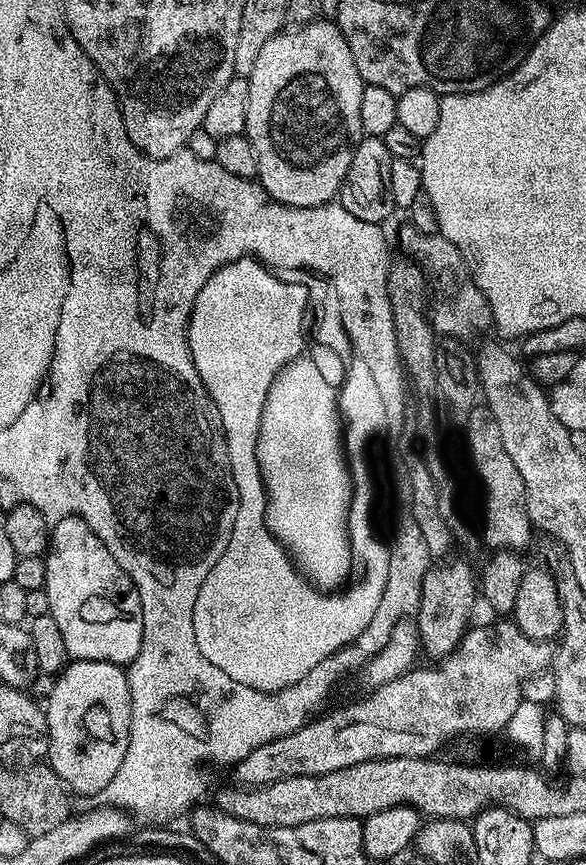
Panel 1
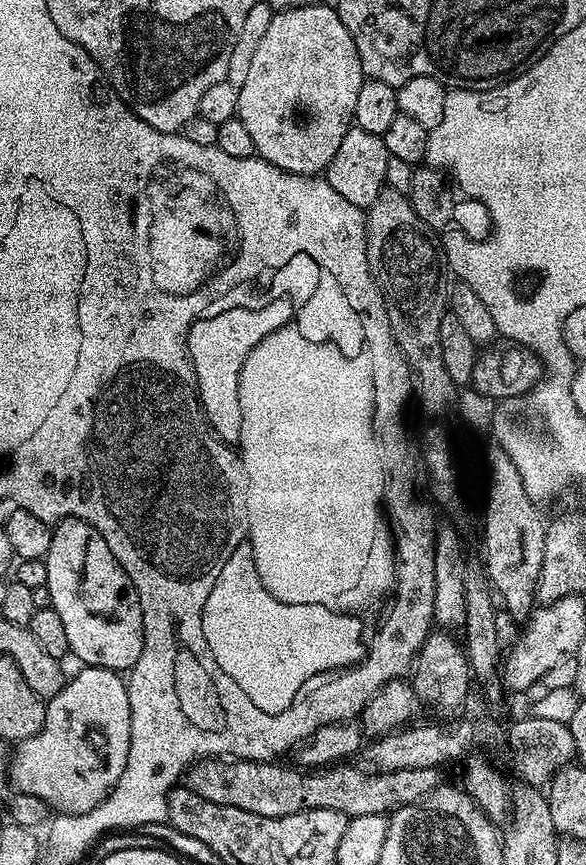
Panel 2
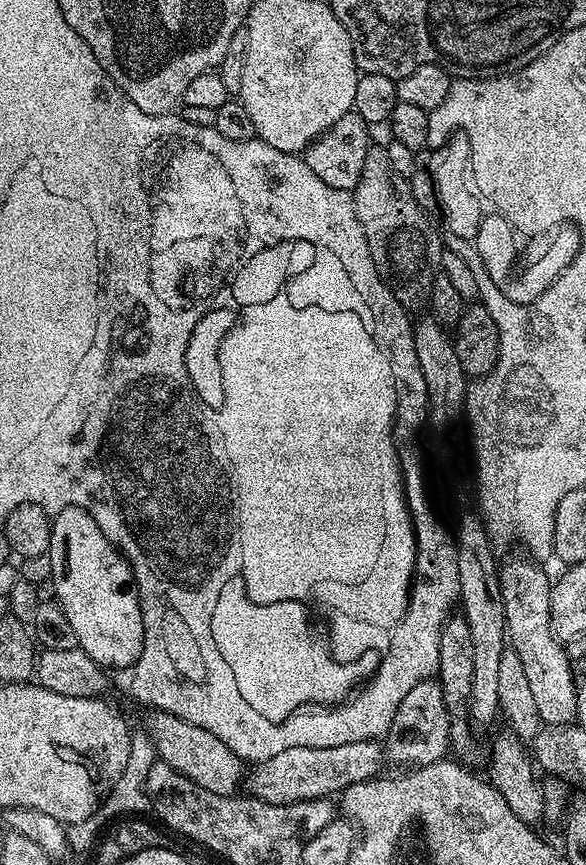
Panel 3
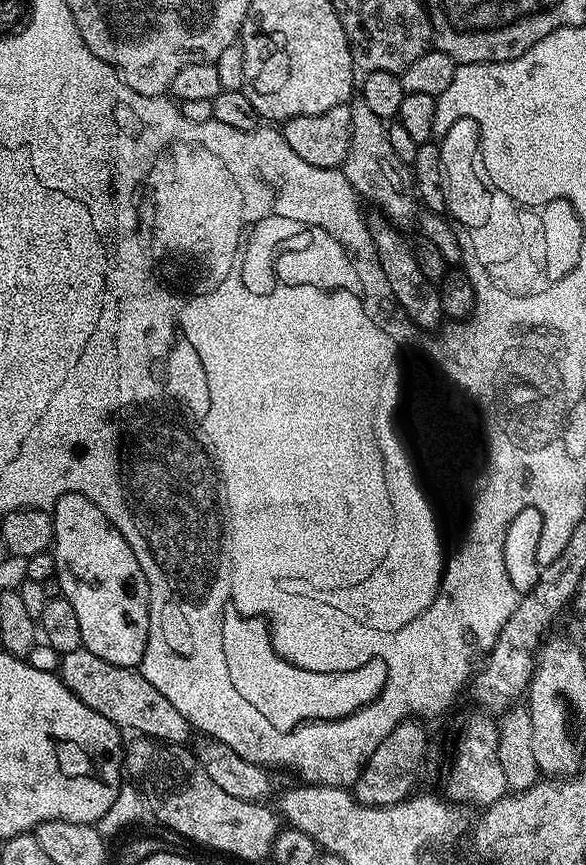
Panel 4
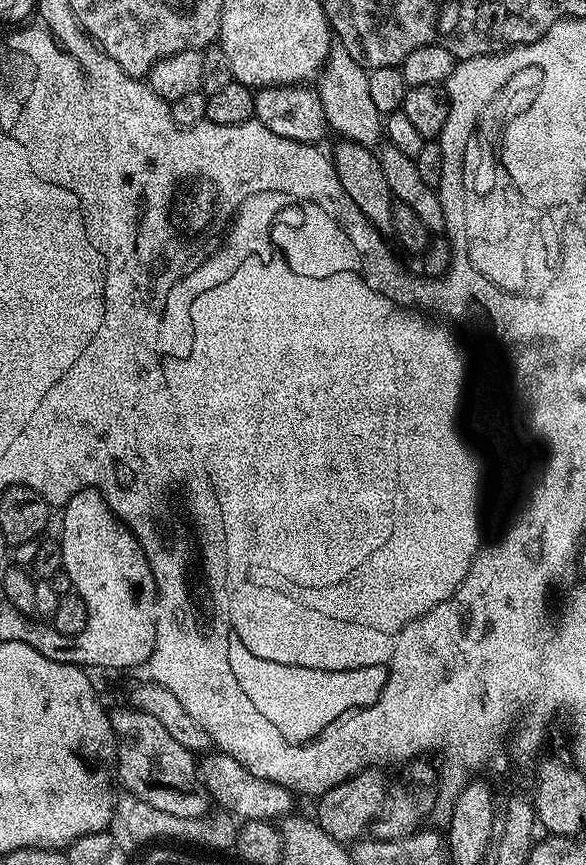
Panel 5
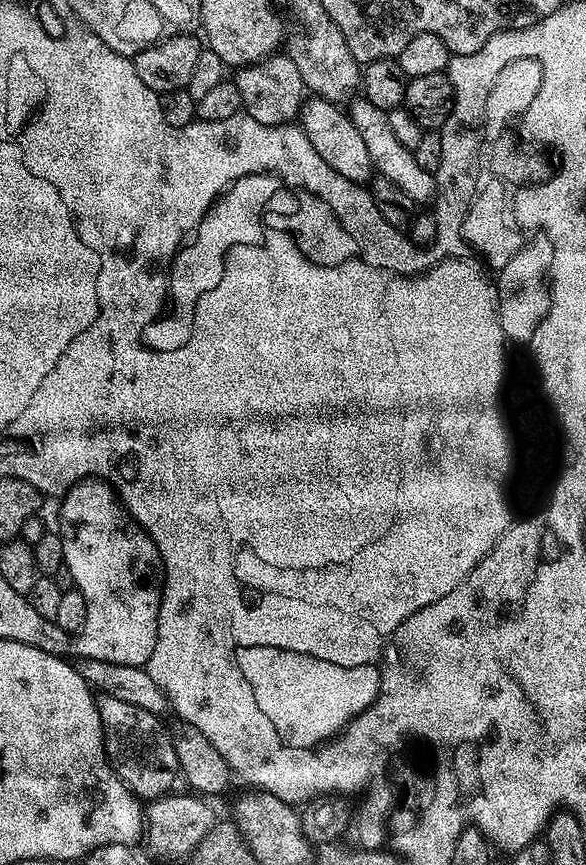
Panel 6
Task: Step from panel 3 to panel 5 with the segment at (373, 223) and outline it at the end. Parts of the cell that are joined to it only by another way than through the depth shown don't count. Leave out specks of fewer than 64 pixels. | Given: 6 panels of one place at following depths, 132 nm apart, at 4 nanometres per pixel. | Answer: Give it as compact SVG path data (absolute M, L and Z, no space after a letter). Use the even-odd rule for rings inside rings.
M339 42L333 43L328 51L328 61L318 77L318 91L329 129L337 132L337 137L365 146L376 146L382 140L382 114L370 98L368 74L369 69L350 58Z

